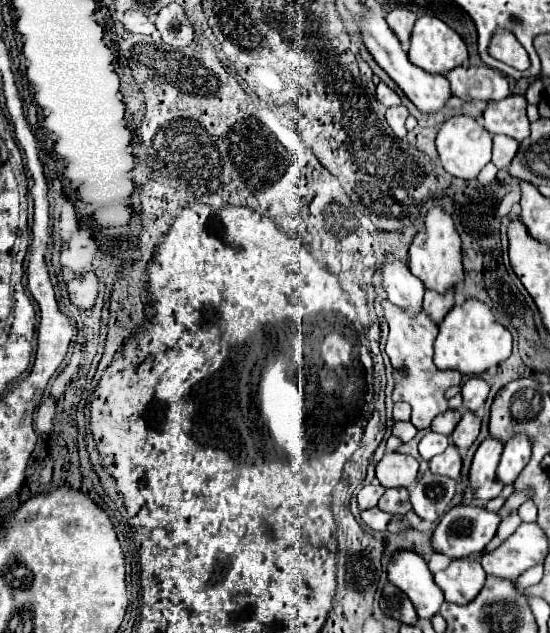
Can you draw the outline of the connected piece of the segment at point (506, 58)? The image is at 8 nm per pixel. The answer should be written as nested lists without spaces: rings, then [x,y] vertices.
[[[499,29],[493,33],[489,43],[489,55],[503,61],[503,63],[517,63],[519,51],[525,51],[517,37],[509,29]]]

